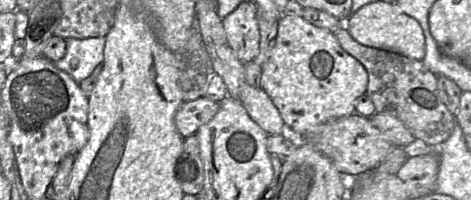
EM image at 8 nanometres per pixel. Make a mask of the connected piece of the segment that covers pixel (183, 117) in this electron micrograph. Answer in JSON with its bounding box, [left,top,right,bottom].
[174,97,219,138]

